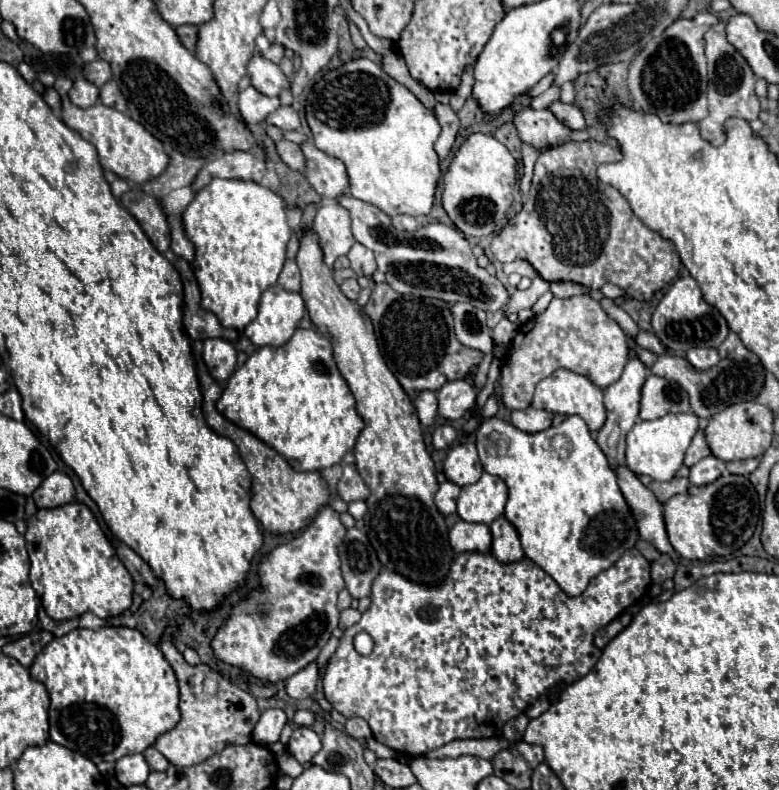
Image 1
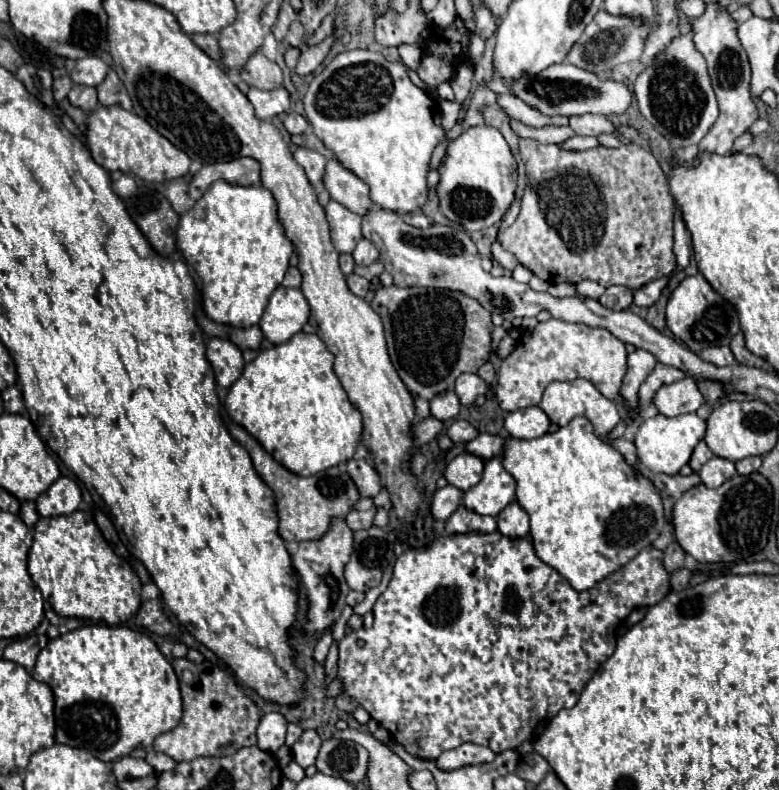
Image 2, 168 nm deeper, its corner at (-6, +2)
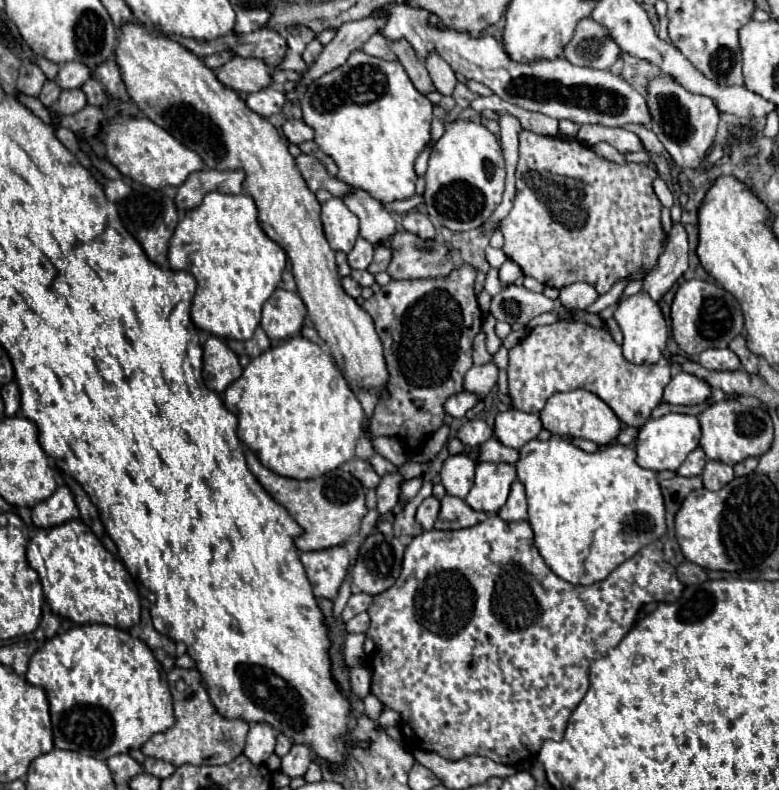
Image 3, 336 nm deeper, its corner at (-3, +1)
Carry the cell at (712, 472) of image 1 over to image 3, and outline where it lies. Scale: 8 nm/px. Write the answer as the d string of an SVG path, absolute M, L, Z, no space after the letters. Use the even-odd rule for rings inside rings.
M714 460L706 462L706 468L702 472L702 482L708 490L720 490L722 486L726 486L732 480L734 480L732 466L728 466L724 462L714 462Z

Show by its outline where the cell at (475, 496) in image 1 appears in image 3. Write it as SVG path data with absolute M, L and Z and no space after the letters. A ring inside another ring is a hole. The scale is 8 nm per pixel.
M478 462L476 480L472 484L470 494L466 496L468 506L472 506L478 512L496 514L504 506L510 492L510 484L514 480L516 480L516 466Z

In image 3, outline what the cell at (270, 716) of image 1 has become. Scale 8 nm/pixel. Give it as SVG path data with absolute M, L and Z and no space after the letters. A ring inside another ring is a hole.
M252 724L246 736L244 756L254 764L264 764L274 752L274 744L276 744L276 730L272 730L272 726Z

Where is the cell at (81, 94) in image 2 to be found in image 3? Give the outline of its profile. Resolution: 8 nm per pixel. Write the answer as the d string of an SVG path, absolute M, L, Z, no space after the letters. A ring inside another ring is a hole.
M80 88L76 90L62 90L56 108L60 114L76 114L86 106L86 96Z

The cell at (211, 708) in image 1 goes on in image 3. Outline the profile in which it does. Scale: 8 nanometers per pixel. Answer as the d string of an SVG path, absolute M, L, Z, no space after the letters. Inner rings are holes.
M172 668L168 672L168 684L174 698L174 716L176 724L168 728L166 732L154 734L140 750L144 756L154 756L160 760L170 762L172 766L182 764L194 764L194 766L220 766L232 762L236 756L244 750L244 740L248 734L248 724L244 720L228 720L216 712L212 706L206 688L202 684L202 678L196 668L184 670L184 668ZM182 680L186 684L184 692L176 690L176 682Z

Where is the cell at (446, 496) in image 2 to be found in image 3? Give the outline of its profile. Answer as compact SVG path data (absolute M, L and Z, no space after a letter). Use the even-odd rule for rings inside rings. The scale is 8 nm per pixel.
M430 496L418 506L416 522L422 526L422 530L432 530L434 522L438 518L438 512L440 512L440 502L434 496Z

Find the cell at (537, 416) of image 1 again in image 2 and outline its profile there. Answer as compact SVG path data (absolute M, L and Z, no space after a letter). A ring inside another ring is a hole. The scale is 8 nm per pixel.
M525 407L519 411L513 411L505 419L505 429L511 437L517 439L535 439L549 431L549 417L539 407Z

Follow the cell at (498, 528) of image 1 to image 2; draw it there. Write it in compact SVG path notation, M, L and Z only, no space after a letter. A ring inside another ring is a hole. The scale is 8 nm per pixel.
M511 503L503 513L499 513L497 529L509 539L523 539L529 535L529 517L517 503Z

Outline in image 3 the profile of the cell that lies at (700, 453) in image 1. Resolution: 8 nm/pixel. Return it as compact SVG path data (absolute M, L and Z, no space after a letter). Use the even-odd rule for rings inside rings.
M696 448L688 454L688 458L682 462L682 466L676 470L678 476L700 476L706 464L706 454L702 448Z

